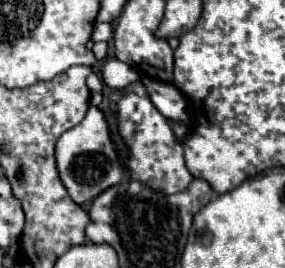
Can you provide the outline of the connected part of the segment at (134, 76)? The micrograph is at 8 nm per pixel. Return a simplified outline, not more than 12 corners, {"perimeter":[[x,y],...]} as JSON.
{"perimeter":[[106,60],[102,78],[106,86],[126,88],[140,82],[140,74],[124,74],[126,66]]}

